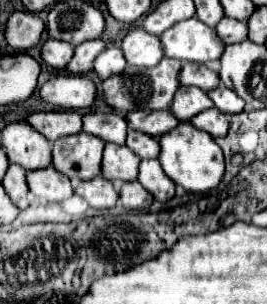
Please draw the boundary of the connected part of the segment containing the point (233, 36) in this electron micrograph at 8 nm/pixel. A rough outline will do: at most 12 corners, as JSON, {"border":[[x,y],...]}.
{"border":[[223,17],[215,27],[229,43],[245,41],[249,27],[245,21]]}

